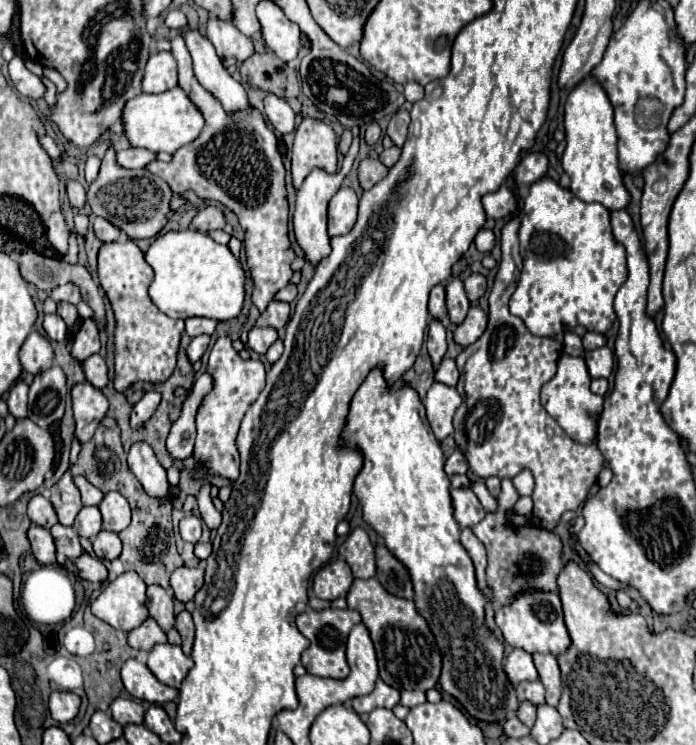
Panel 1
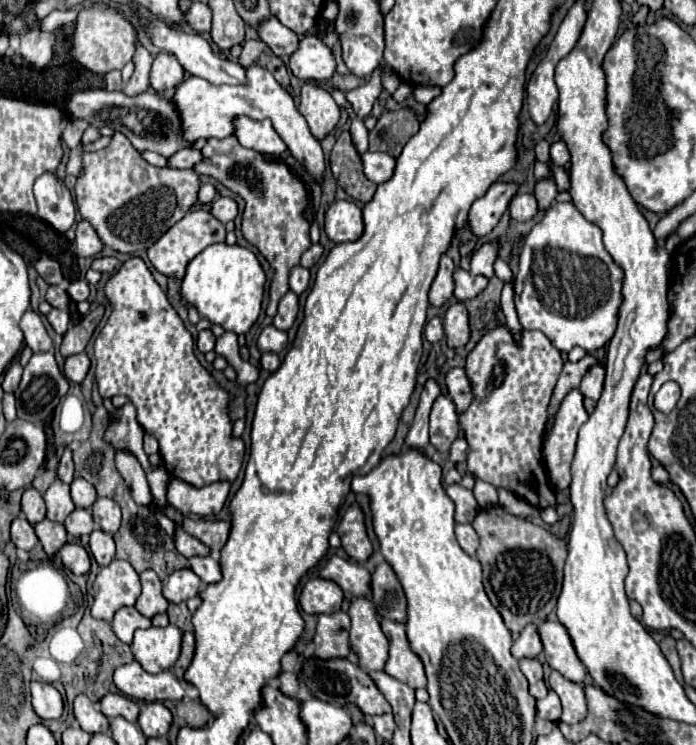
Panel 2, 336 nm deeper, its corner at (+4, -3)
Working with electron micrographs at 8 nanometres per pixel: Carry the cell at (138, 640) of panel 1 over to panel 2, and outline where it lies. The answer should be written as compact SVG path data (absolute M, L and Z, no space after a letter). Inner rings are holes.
M124 606L112 618L112 630L114 630L114 634L122 642L126 642L126 644L132 642L132 634L138 628L150 628L150 620L144 618L136 608L126 608Z

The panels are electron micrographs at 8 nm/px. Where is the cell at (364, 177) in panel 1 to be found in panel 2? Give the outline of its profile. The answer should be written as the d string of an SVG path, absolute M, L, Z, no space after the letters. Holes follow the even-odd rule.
M342 132L338 136L330 154L330 166L338 186L342 186L348 196L364 204L372 200L376 192L376 184L364 176L362 160L352 144L350 132Z

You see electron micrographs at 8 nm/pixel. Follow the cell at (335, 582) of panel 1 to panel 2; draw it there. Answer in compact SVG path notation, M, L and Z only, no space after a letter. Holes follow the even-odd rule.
M310 578L300 592L300 608L308 614L332 614L340 610L344 596L336 582Z

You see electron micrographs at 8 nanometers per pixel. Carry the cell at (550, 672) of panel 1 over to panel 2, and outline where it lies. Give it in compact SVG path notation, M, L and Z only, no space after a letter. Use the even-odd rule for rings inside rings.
M552 672L550 678L550 688L560 696L562 700L562 716L560 720L566 724L578 724L586 718L588 714L588 706L586 706L586 694L584 694L584 686L580 684L572 684L570 680L564 680L564 676L560 676L558 672Z

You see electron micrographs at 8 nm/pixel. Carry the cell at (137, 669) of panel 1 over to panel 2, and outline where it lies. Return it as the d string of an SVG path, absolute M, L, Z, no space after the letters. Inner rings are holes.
M136 660L120 666L114 672L114 684L122 694L144 702L182 700L184 696L184 688L180 680L172 674L172 670L148 674Z

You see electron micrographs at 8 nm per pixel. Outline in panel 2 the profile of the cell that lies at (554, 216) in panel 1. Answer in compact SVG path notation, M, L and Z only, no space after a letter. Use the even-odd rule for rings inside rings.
M556 202L530 230L520 252L520 268L516 274L514 292L520 324L526 330L544 332L560 352L570 352L574 346L580 346L586 352L594 352L606 346L616 332L618 312L622 304L622 280L624 272L606 252L600 228L588 222L572 202Z

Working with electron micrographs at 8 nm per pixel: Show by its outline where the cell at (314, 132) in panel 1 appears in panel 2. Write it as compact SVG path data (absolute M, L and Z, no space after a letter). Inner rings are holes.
M306 82L302 86L300 112L318 140L324 138L340 120L340 106L334 102L330 92L316 82Z

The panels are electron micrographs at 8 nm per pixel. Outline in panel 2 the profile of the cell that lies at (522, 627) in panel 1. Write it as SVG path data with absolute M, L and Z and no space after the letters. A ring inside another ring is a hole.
M544 622L538 628L548 666L560 672L566 680L582 684L586 678L586 668L580 664L580 658L576 656L576 650L572 648L568 632L564 632L564 626L560 622Z

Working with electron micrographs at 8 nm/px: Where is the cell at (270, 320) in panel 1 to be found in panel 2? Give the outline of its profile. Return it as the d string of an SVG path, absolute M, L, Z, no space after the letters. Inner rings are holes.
M288 292L282 300L280 300L280 308L278 308L278 314L274 318L274 326L278 330L288 330L296 316L298 316L298 310L300 310L300 304L298 304L298 296L294 292Z

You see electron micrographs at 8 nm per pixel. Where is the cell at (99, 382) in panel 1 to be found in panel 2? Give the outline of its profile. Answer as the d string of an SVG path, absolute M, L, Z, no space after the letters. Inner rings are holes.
M86 352L68 356L66 362L64 362L64 374L66 374L66 378L72 380L72 382L78 382L78 384L84 380L88 368L90 368L90 358L86 356Z

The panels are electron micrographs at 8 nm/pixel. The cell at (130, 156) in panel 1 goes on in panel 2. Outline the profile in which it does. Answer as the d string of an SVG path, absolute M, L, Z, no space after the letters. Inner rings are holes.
M186 148L184 152L176 152L176 156L170 156L168 162L172 168L194 168L202 162L202 150Z

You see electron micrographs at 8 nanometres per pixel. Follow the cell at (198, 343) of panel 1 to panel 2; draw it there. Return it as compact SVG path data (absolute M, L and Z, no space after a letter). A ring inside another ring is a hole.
M202 330L200 334L198 334L198 350L200 352L210 352L210 350L214 350L214 342L216 342L216 336L212 334L212 330Z

